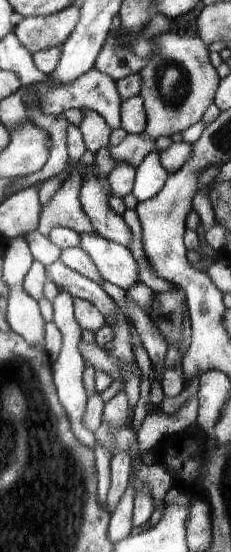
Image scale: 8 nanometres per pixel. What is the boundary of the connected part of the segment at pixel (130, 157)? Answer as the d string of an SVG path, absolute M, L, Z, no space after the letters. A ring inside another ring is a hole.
M142 134L127 136L116 145L108 145L109 154L113 157L116 165L128 164L137 168L149 151L156 148L155 141L148 141L142 137Z

